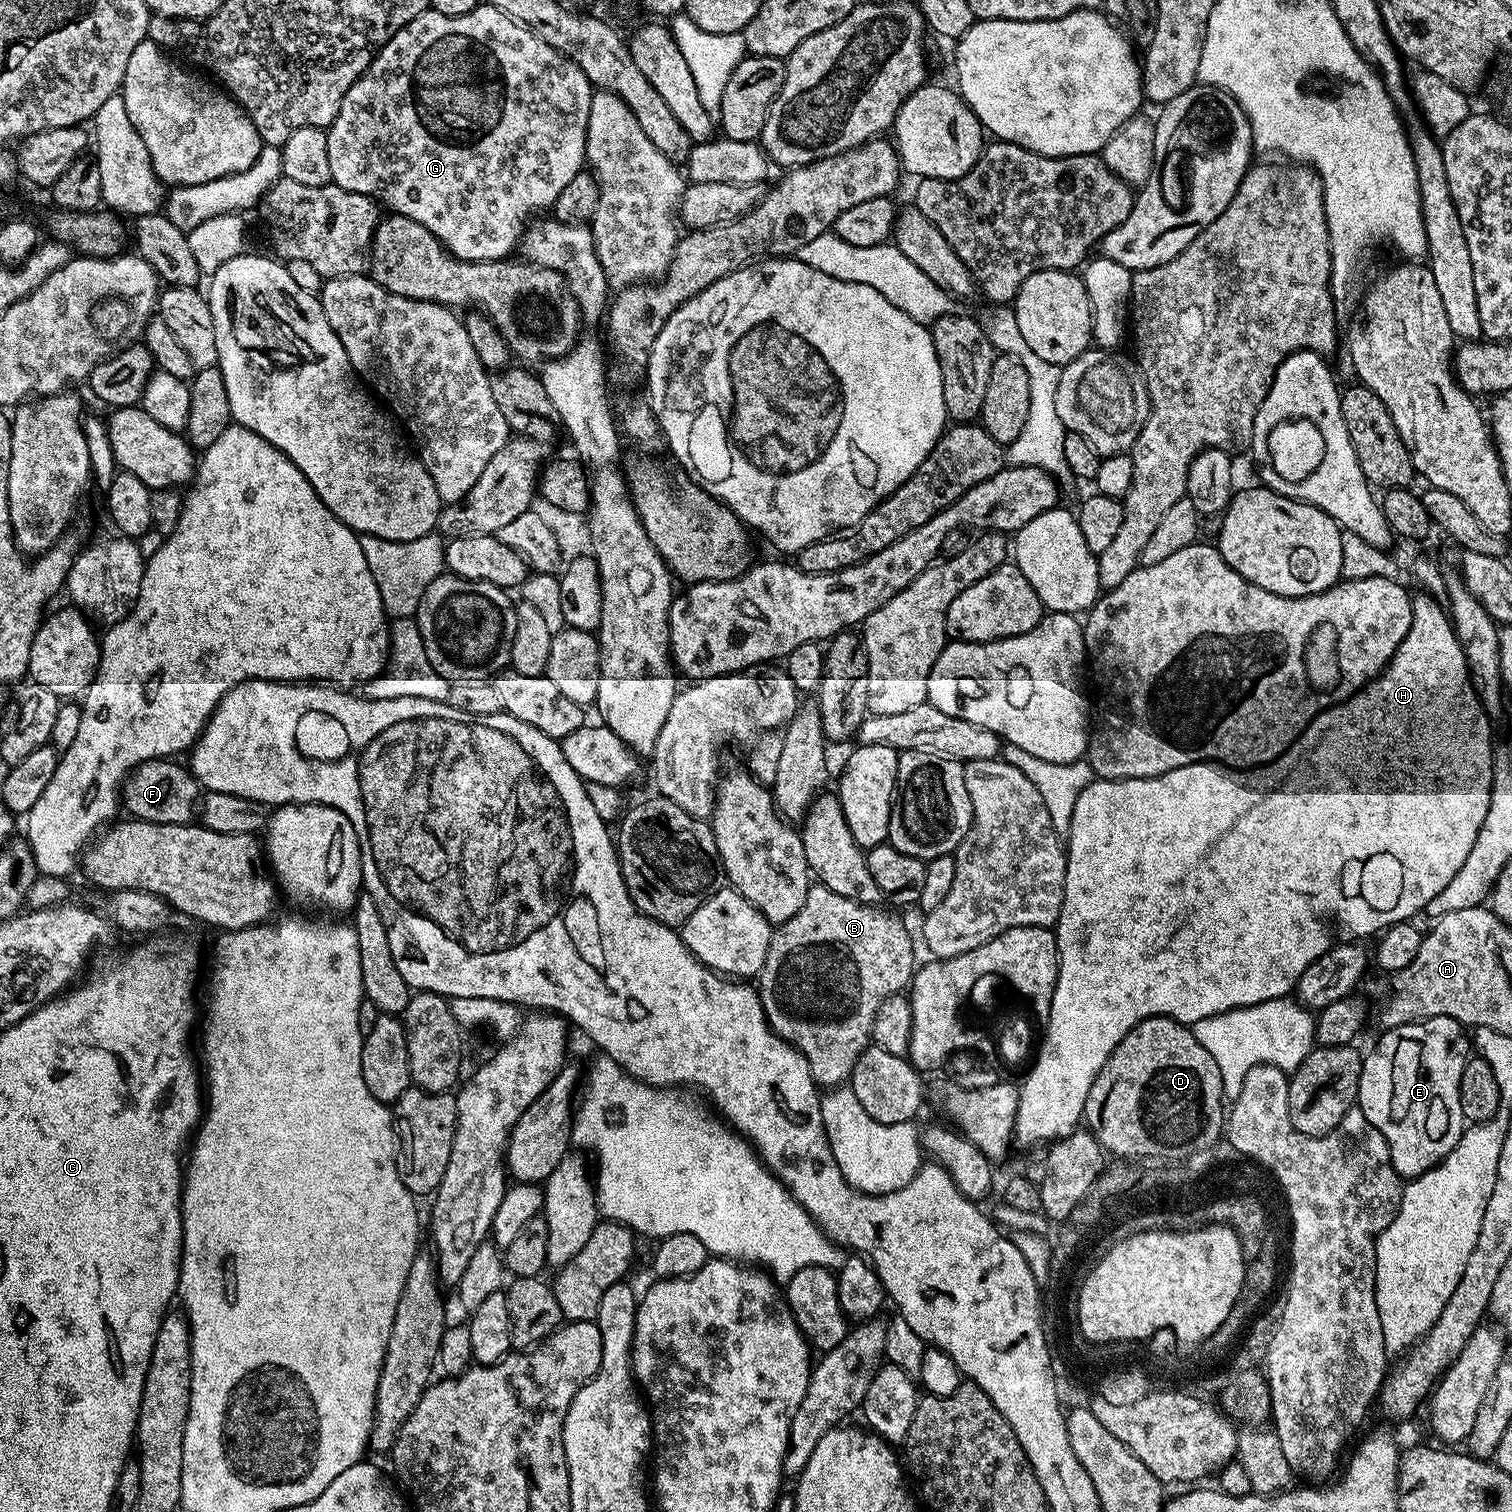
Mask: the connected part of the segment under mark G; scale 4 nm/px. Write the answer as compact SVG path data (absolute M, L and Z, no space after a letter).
M482 2L470 14L447 16L431 10L418 18L400 24L398 34L388 37L384 47L372 57L372 64L346 90L342 106L334 122L326 130L330 150L330 174L332 183L354 194L366 194L379 202L389 213L414 218L422 222L434 238L442 242L450 254L459 260L484 262L511 257L517 249L520 237L539 208L551 209L558 194L585 167L586 130L590 122L590 102L594 89L591 82L578 70L570 58L566 58L554 46L542 42L525 24L498 10L490 2Z

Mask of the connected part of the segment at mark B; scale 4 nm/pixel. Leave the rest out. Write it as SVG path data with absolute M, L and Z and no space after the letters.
M816 882L809 887L802 910L773 931L770 950L766 950L766 962L758 977L764 1017L774 1034L803 1054L817 1085L840 1086L851 1077L854 1062L869 1047L878 1006L886 998L903 993L918 967L907 926L882 909L860 904Z

